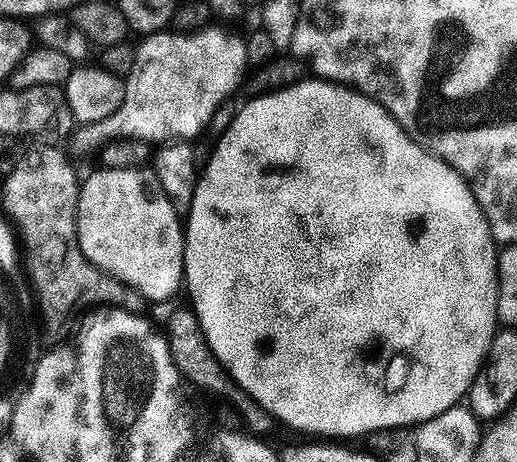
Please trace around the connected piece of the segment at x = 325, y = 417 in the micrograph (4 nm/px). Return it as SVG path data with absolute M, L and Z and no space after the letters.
M305 79L296 85L286 87L282 91L261 93L253 96L252 101L237 108L234 119L226 131L215 138L211 146L210 163L202 175L196 178L194 199L190 203L184 225L184 283L183 288L188 289L188 297L192 300L191 312L198 319L210 349L222 363L228 376L236 383L236 388L244 390L249 397L253 397L262 408L266 410L269 418L281 421L292 429L301 429L304 433L321 433L324 439L348 439L344 437L360 437L372 434L384 428L415 427L424 421L434 419L434 415L442 415L450 407L461 404L467 398L468 388L478 371L484 366L484 356L498 332L496 320L496 304L498 303L498 287L496 286L496 255L498 242L493 239L490 227L486 223L486 215L482 215L482 207L474 199L470 187L459 173L453 171L441 157L436 157L423 149L407 131L399 125L386 110L374 99L349 89L347 85L338 85L335 81L322 81L319 79Z

